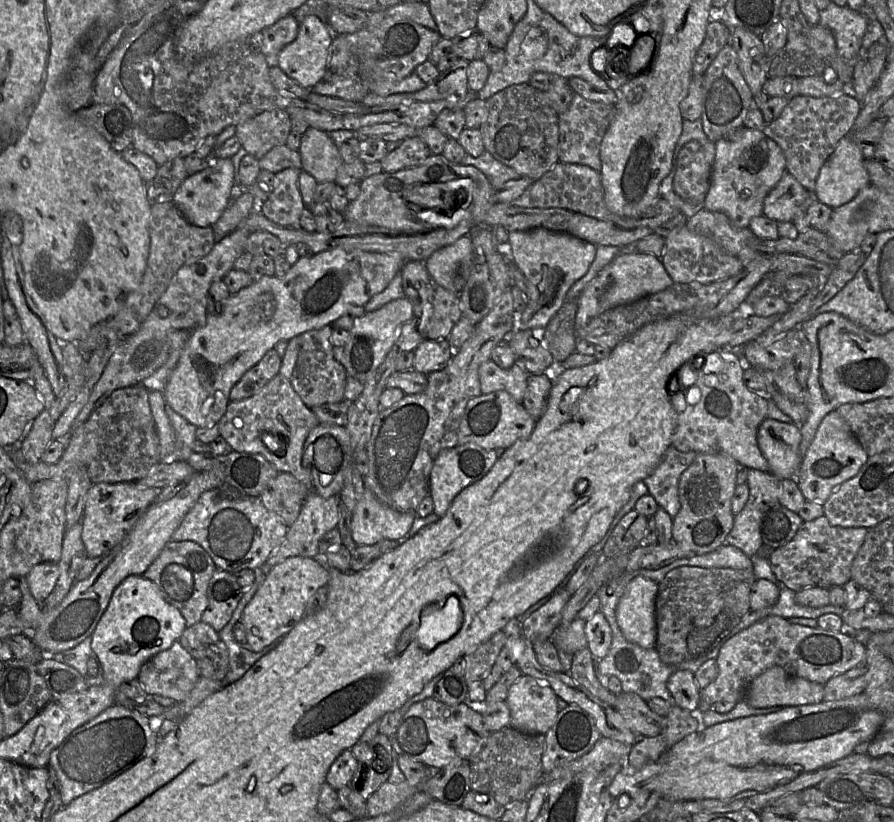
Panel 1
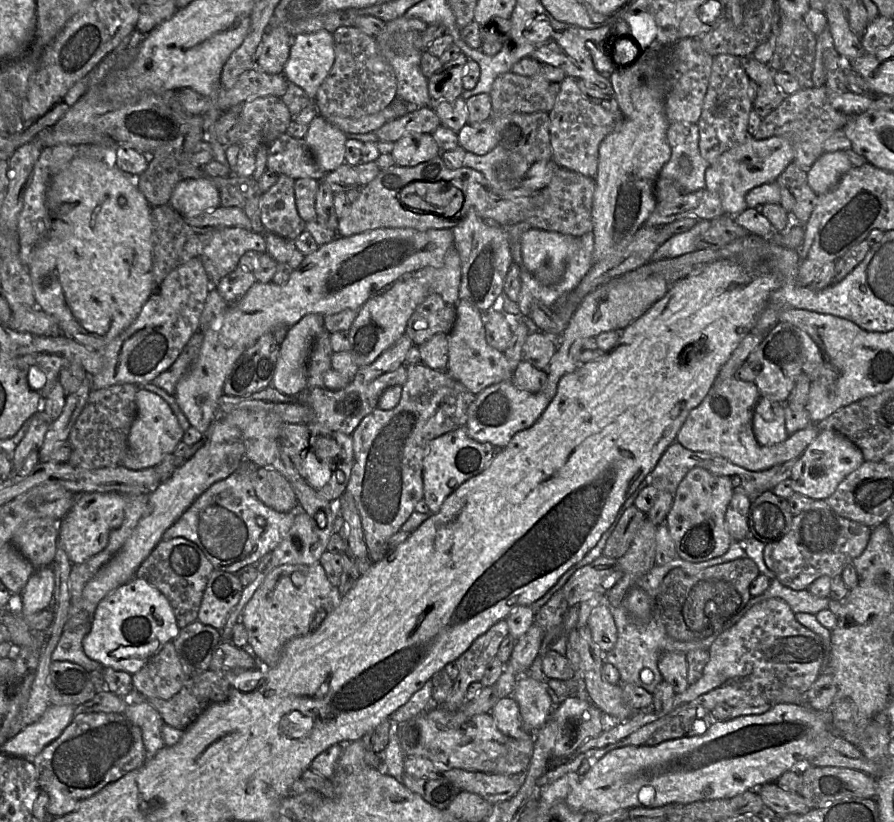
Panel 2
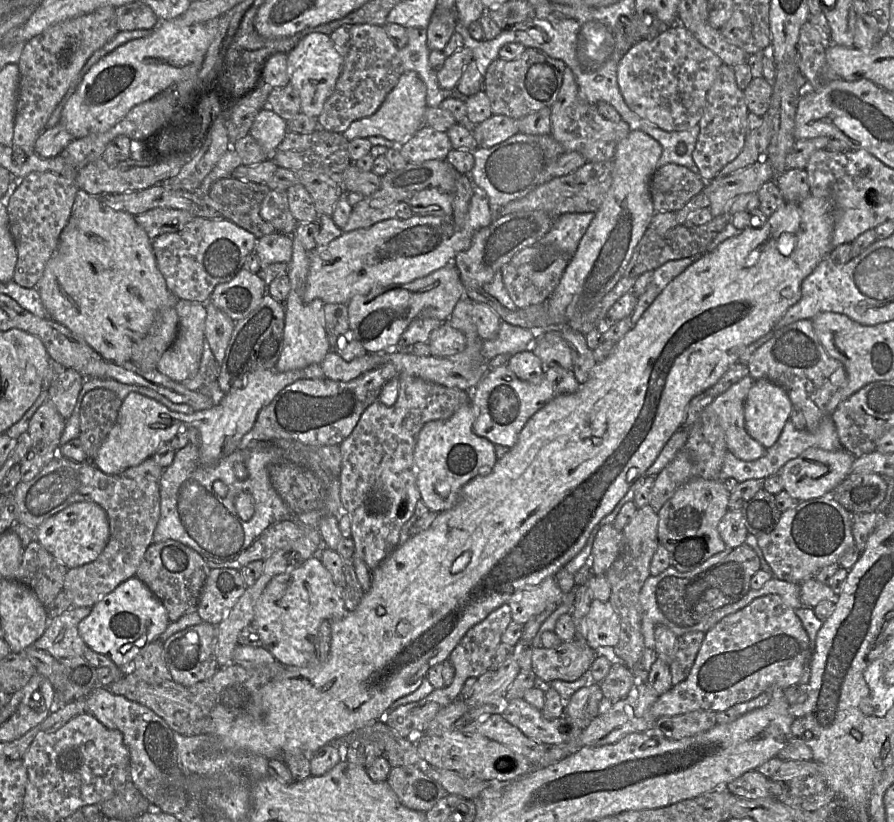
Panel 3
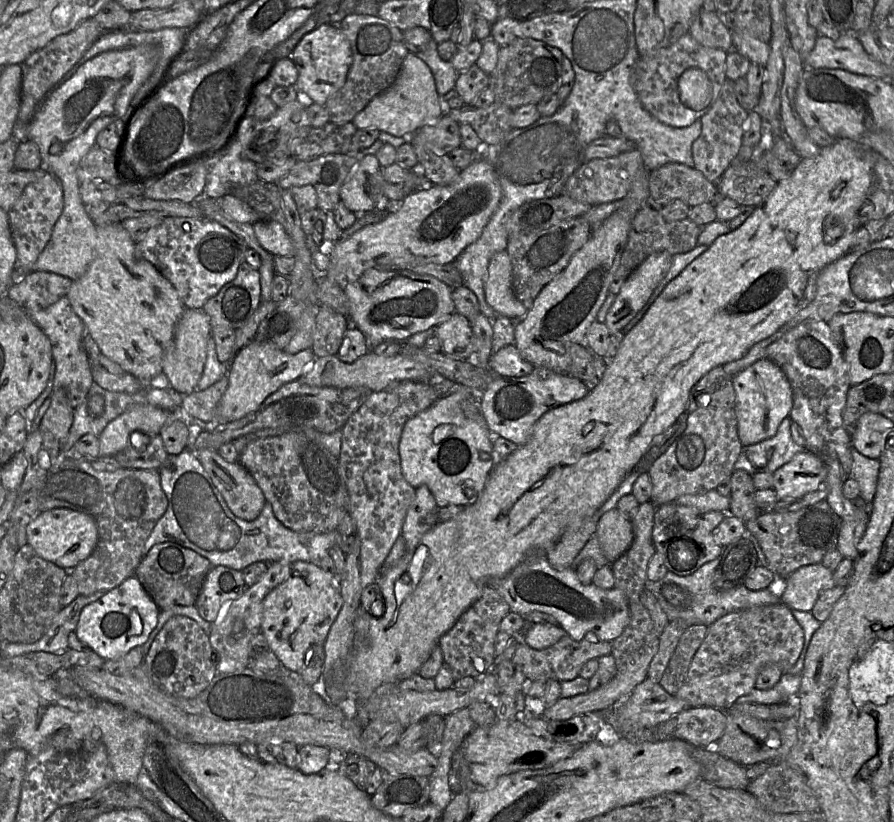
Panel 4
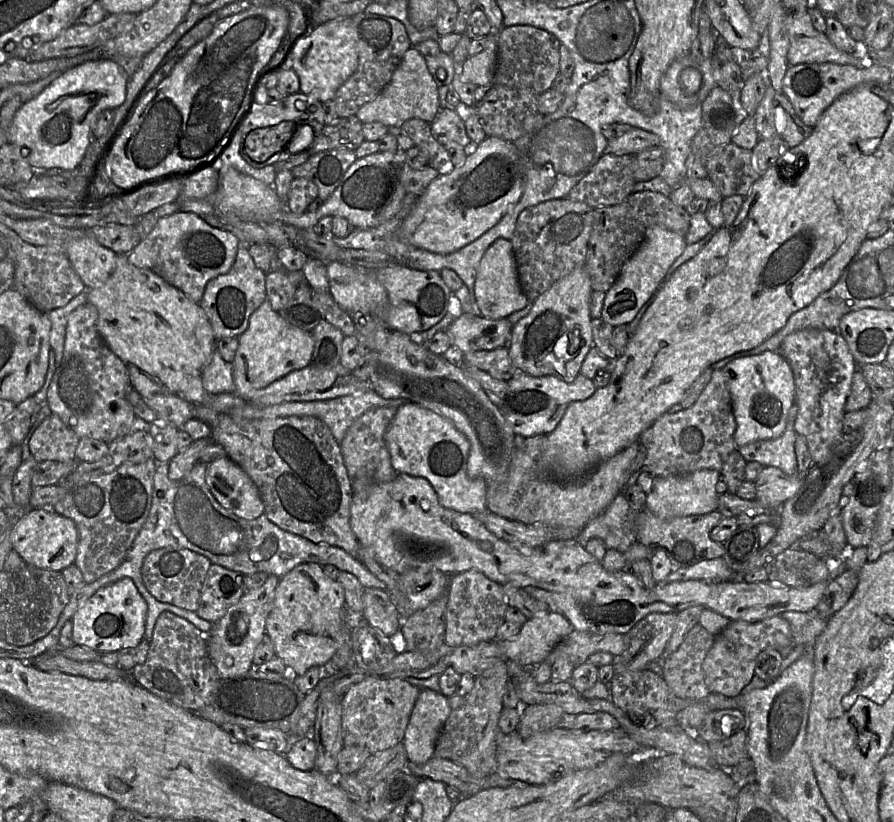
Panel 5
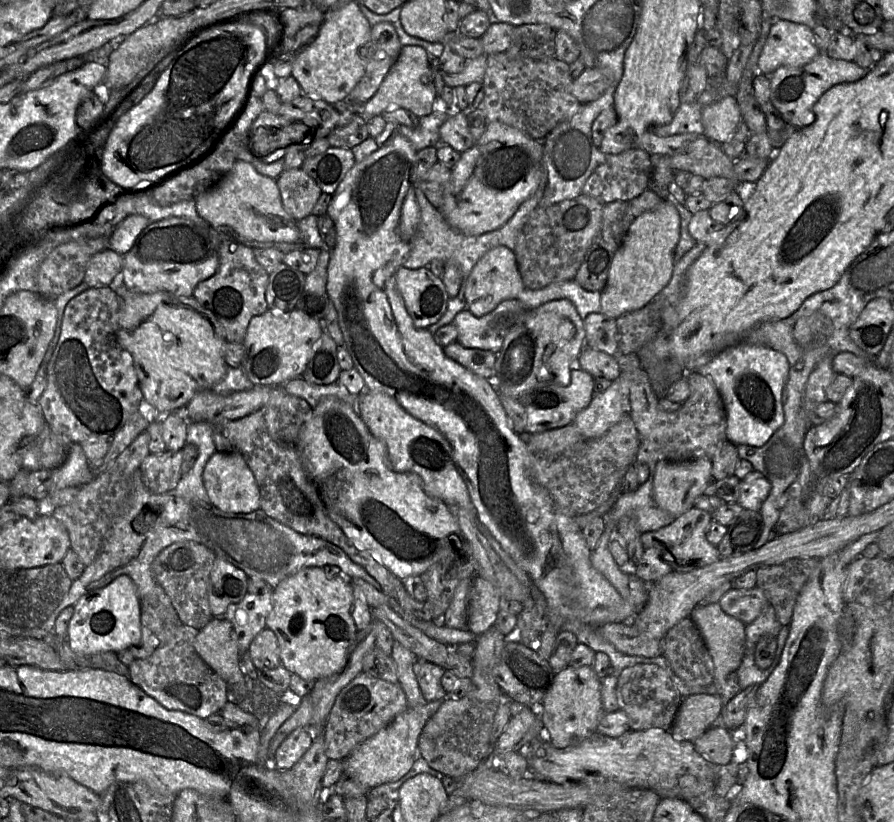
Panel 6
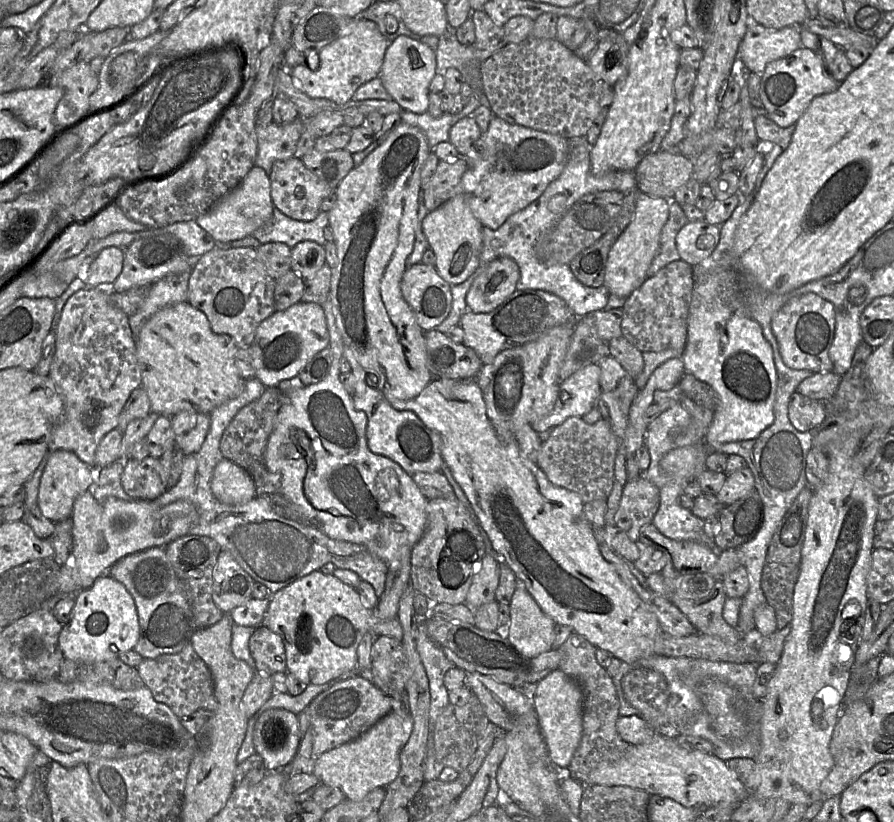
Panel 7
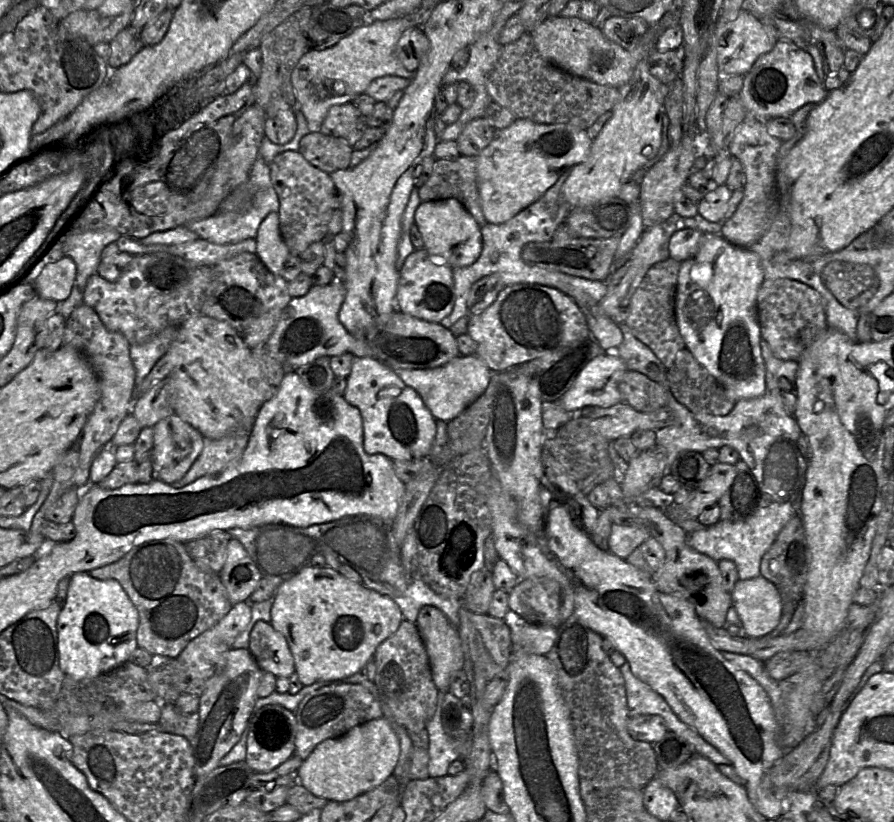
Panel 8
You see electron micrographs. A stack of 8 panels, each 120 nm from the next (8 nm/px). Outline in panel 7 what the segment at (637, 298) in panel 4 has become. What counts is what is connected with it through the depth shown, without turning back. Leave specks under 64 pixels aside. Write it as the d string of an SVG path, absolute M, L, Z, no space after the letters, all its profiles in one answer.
M639 192L634 216L608 254L603 285L610 295L627 299L646 280L647 270L659 247L662 228L669 217L671 201Z

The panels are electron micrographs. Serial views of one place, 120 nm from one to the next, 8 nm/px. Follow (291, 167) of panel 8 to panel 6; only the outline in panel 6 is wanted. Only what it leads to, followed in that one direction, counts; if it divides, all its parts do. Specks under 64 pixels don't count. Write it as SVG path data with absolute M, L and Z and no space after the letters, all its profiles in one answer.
M302 168L284 170L276 183L284 209L296 221L312 213L322 194L317 183Z

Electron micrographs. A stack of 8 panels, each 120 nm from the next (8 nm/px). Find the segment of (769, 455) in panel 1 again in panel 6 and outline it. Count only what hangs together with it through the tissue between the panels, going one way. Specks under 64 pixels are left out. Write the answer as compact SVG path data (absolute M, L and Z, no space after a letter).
M741 341L715 354L709 363L693 372L709 377L723 399L727 441L760 447L783 425L784 390L789 363L782 352Z

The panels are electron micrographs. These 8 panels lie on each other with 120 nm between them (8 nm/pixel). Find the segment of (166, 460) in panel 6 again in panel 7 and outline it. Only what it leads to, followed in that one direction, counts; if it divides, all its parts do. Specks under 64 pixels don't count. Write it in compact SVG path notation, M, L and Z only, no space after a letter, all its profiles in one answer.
M159 458L125 459L121 484L132 499L154 500L167 488L166 470Z

